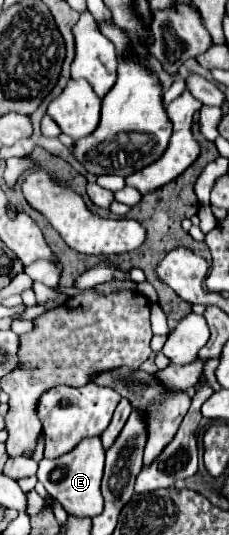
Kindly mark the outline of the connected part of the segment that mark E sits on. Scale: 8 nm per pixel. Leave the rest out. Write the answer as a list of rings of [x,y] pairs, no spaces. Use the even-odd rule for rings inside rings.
[[[99,437],[83,439],[73,453],[65,453],[59,459],[41,459],[37,479],[45,485],[47,493],[61,503],[61,507],[73,517],[97,517],[103,511],[101,477],[103,477],[105,449]]]

